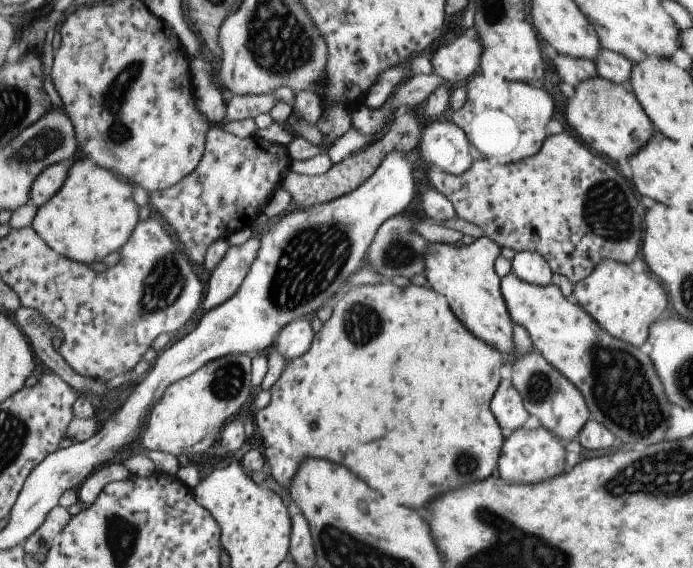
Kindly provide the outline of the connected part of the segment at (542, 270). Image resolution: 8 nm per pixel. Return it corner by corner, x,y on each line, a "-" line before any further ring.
539,251
516,252
511,261
513,272
520,279
533,284
546,285
553,282
553,269
550,262

